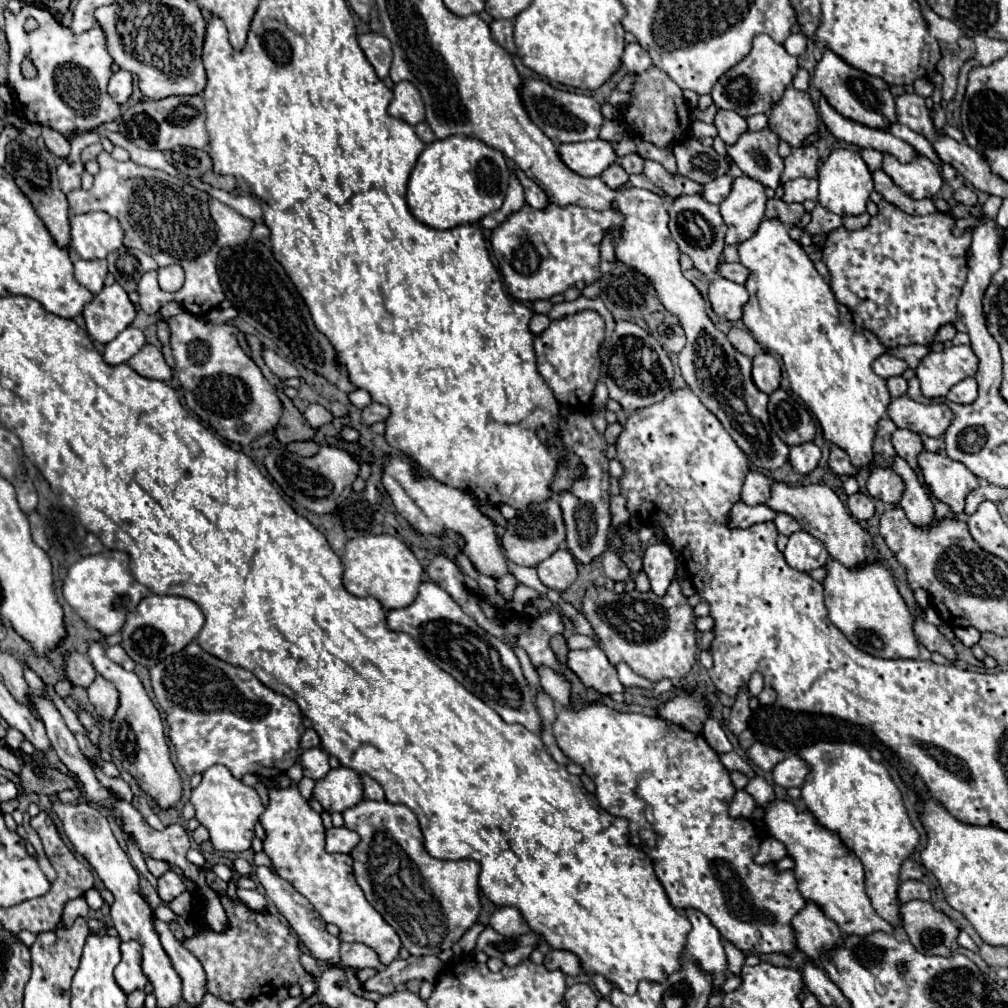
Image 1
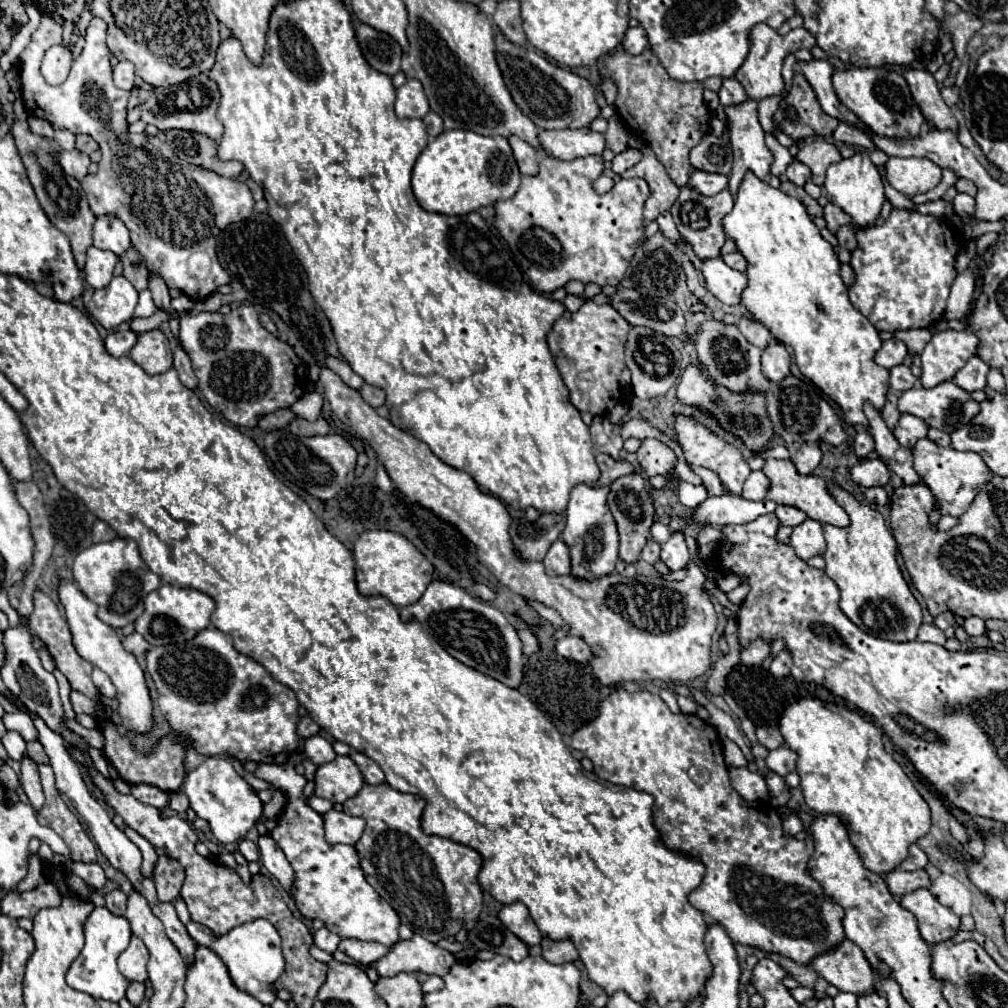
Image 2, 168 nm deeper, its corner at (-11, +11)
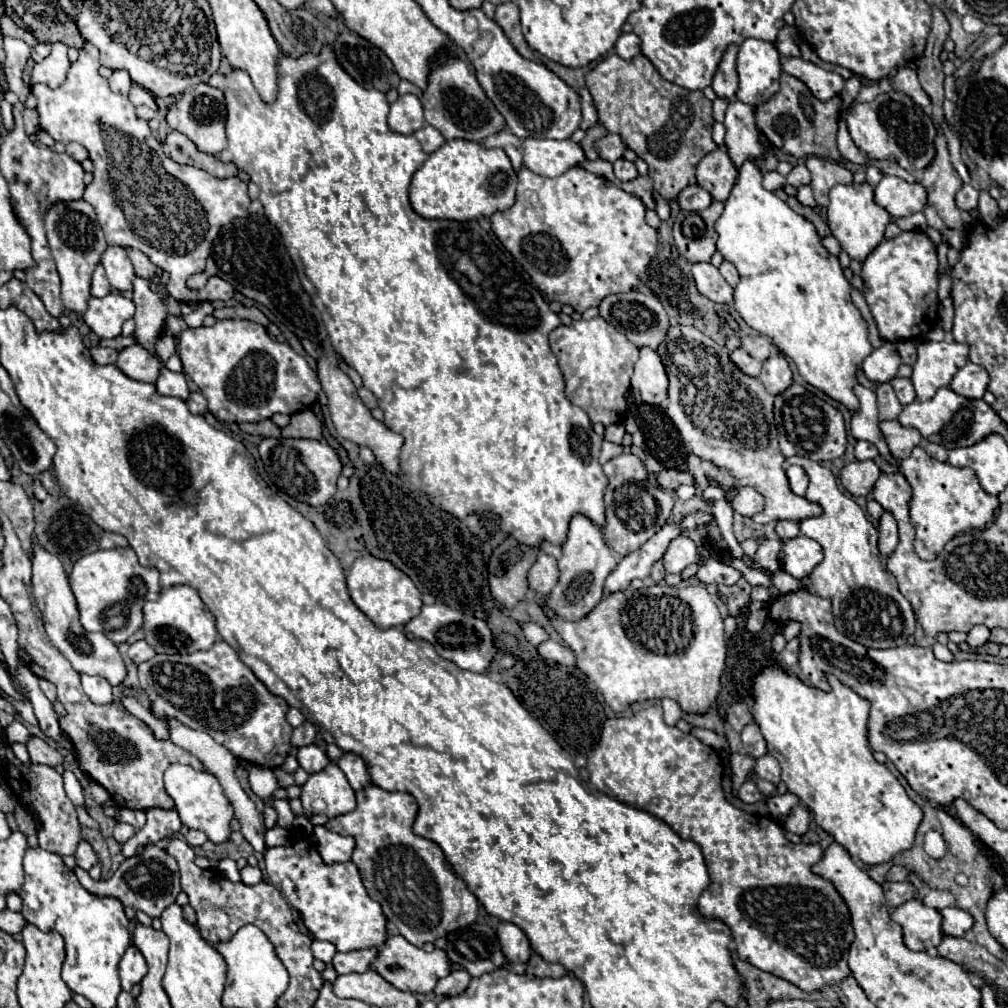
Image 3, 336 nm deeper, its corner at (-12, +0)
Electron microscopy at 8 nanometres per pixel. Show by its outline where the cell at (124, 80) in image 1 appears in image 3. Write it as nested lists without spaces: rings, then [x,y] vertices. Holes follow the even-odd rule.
[[[116,70],[116,72],[108,78],[108,84],[110,84],[110,90],[112,90],[112,92],[128,94],[128,92],[130,92],[130,86],[132,86],[132,80],[130,80],[130,74],[128,74],[126,70]]]

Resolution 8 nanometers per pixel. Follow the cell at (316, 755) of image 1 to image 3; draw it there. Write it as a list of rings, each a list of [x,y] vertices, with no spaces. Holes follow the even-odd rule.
[[[314,744],[298,748],[296,758],[298,758],[298,764],[300,764],[308,774],[320,772],[320,770],[324,770],[324,768],[330,764],[326,752],[322,752],[322,750],[320,750],[318,746],[314,746]]]

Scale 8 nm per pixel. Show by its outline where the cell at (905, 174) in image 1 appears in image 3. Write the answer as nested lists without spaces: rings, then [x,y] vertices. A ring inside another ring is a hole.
[[[884,176],[874,188],[874,202],[892,218],[904,218],[926,206],[926,190],[920,184],[908,184],[896,176]]]

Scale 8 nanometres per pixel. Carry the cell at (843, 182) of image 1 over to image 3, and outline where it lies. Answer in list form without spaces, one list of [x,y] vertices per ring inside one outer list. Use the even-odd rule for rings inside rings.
[[[838,184],[830,190],[828,204],[828,226],[832,236],[840,242],[842,250],[858,262],[864,262],[866,256],[884,240],[884,228],[890,224],[892,216],[874,202],[874,190],[870,184]]]

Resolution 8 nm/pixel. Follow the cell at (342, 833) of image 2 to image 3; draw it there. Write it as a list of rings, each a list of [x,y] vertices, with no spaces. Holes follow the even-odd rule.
[[[314,826],[312,840],[326,864],[348,862],[352,850],[354,850],[354,840],[350,836],[340,836],[336,832],[326,830],[324,826]]]

